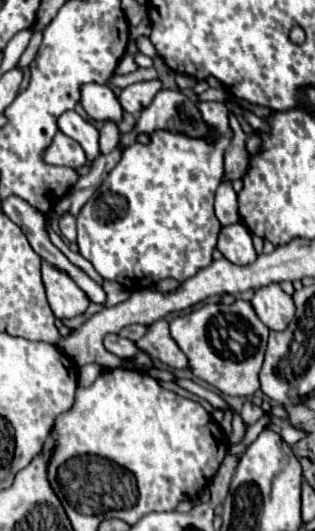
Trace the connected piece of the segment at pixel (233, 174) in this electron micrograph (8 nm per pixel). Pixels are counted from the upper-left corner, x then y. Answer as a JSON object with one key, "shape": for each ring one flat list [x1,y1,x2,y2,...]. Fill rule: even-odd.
{"shape":[[230,115,230,123,234,129,234,139,228,147,228,155,224,159,224,167,226,167,226,175,224,179,234,181,234,179,244,179,248,169,250,169,250,161,248,161,248,151,244,147,246,143,246,133,242,131,236,115]]}

